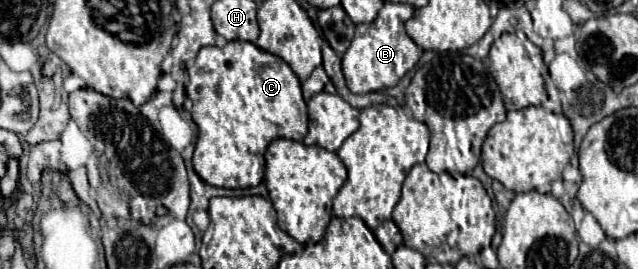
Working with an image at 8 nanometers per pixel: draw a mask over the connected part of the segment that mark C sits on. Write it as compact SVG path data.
M229 41L223 47L203 47L197 53L195 67L188 69L188 76L187 97L193 101L191 117L197 123L193 169L205 183L225 189L259 185L265 175L263 153L267 145L279 137L293 141L305 139L309 117L301 95L301 83L281 57L271 55L249 41Z

